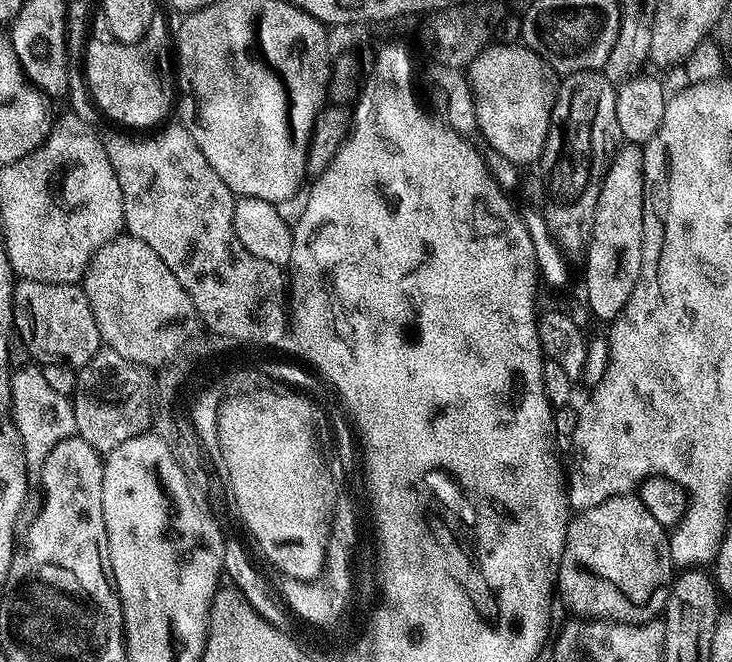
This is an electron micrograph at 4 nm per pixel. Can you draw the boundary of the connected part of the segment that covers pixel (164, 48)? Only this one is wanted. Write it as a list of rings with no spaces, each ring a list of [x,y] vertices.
[[[162,16],[152,17],[148,33],[137,44],[92,38],[84,50],[84,79],[93,104],[103,115],[105,112],[128,128],[155,129],[155,124],[174,108],[174,76],[168,73],[170,32],[168,36],[168,24]]]

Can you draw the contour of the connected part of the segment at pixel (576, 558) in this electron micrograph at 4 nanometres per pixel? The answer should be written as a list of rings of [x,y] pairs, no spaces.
[[[636,494],[612,496],[606,502],[602,502],[598,506],[577,511],[568,521],[566,542],[562,546],[560,567],[556,570],[556,586],[559,595],[564,595],[564,600],[568,603],[569,610],[574,614],[573,617],[583,618],[589,622],[602,620],[609,624],[648,624],[651,620],[657,619],[664,611],[674,579],[674,565],[670,558],[668,538],[669,533],[650,515],[650,510],[646,510],[646,506],[642,506],[640,497]]]

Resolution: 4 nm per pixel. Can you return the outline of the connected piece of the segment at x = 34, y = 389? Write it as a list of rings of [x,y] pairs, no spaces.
[[[23,365],[11,377],[12,418],[19,432],[28,471],[36,474],[54,446],[76,434],[73,403],[51,389],[43,369],[37,365]]]

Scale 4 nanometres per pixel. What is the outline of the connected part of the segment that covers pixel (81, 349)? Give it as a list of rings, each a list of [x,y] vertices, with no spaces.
[[[17,279],[12,286],[12,328],[14,332],[21,336],[22,342],[28,347],[29,353],[36,356],[37,361],[44,364],[71,364],[73,366],[83,366],[94,358],[95,354],[102,347],[98,322],[94,322],[94,310],[90,310],[90,302],[86,298],[83,287],[80,284],[51,284],[50,282],[34,282],[33,280]]]

